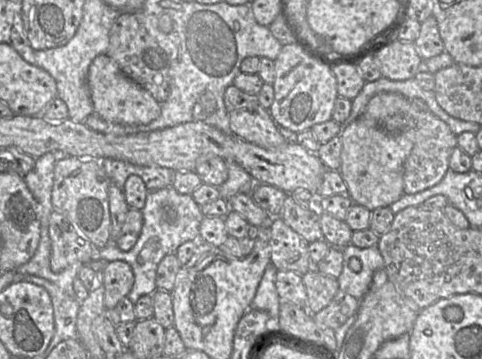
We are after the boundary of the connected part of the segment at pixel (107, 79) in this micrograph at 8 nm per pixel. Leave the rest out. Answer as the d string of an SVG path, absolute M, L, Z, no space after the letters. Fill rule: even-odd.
M105 54L98 55L90 64L88 71L88 85L91 93L91 100L93 102L94 113L106 121L125 125L148 124L160 116L161 104L155 100L150 92L127 77L121 71L117 63Z

